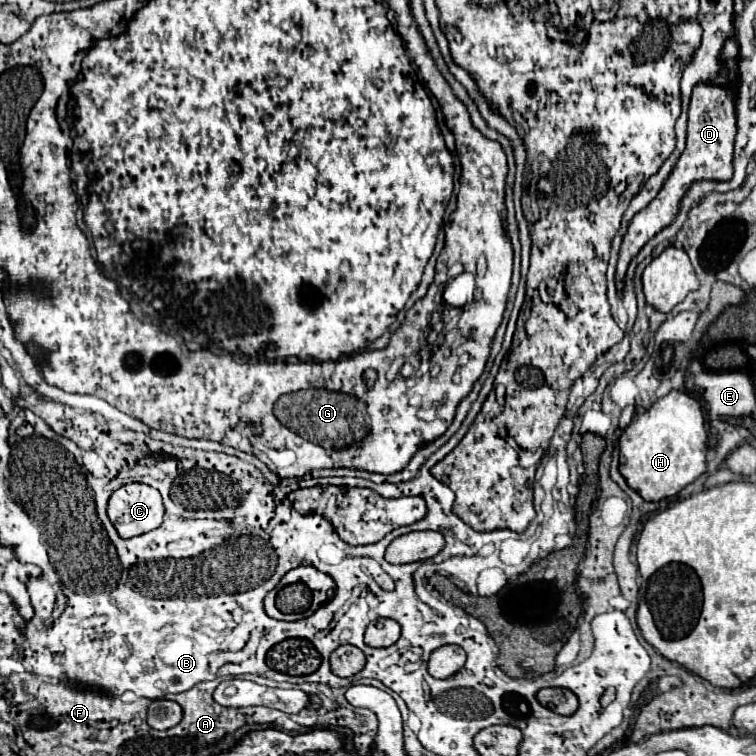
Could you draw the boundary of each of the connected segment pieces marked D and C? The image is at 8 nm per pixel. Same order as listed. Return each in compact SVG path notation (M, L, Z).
M697 84L693 88L691 104L689 104L689 122L687 122L687 146L683 154L677 160L677 166L671 170L669 178L665 180L665 186L659 190L657 198L641 212L635 214L635 218L629 224L629 230L623 238L621 250L619 250L619 262L617 262L617 292L623 294L623 280L629 262L637 256L637 252L663 228L667 228L681 208L681 198L693 186L693 182L699 180L729 180L733 176L733 138L737 132L735 124L735 108L733 108L733 96L729 90L713 86L713 84Z
M147 484L121 486L111 494L107 514L121 538L141 536L163 522L161 494Z

